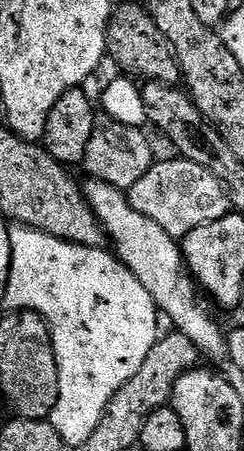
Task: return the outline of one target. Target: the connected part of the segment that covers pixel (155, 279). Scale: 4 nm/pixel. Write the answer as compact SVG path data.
M90 178L82 181L81 189L93 214L101 222L114 255L134 274L137 282L141 282L141 286L149 290L155 307L166 319L168 316L175 323L172 324L174 331L185 334L185 338L189 338L189 342L193 342L193 346L197 346L197 350L206 359L208 356L211 360L226 361L227 337L224 329L219 329L218 322L199 305L199 300L195 297L196 285L183 263L180 241L165 234L165 230L161 230L161 226L157 226L157 222L153 222L151 218L145 218L137 210L133 210L124 189Z

